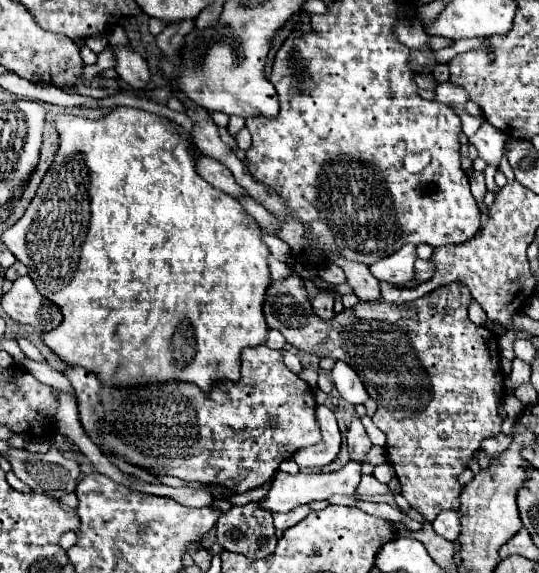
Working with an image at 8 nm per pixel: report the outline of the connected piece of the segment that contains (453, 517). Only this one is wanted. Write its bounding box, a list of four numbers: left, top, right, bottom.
[433,511,461,541]

